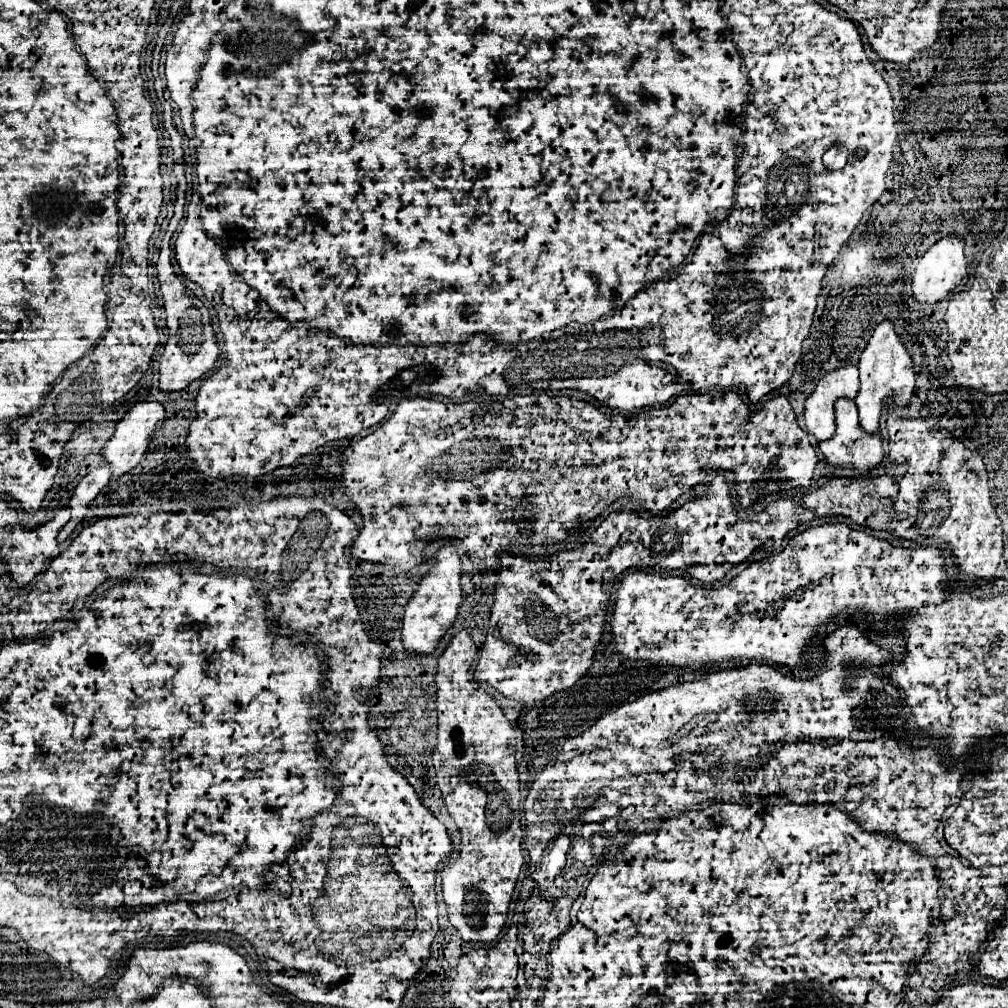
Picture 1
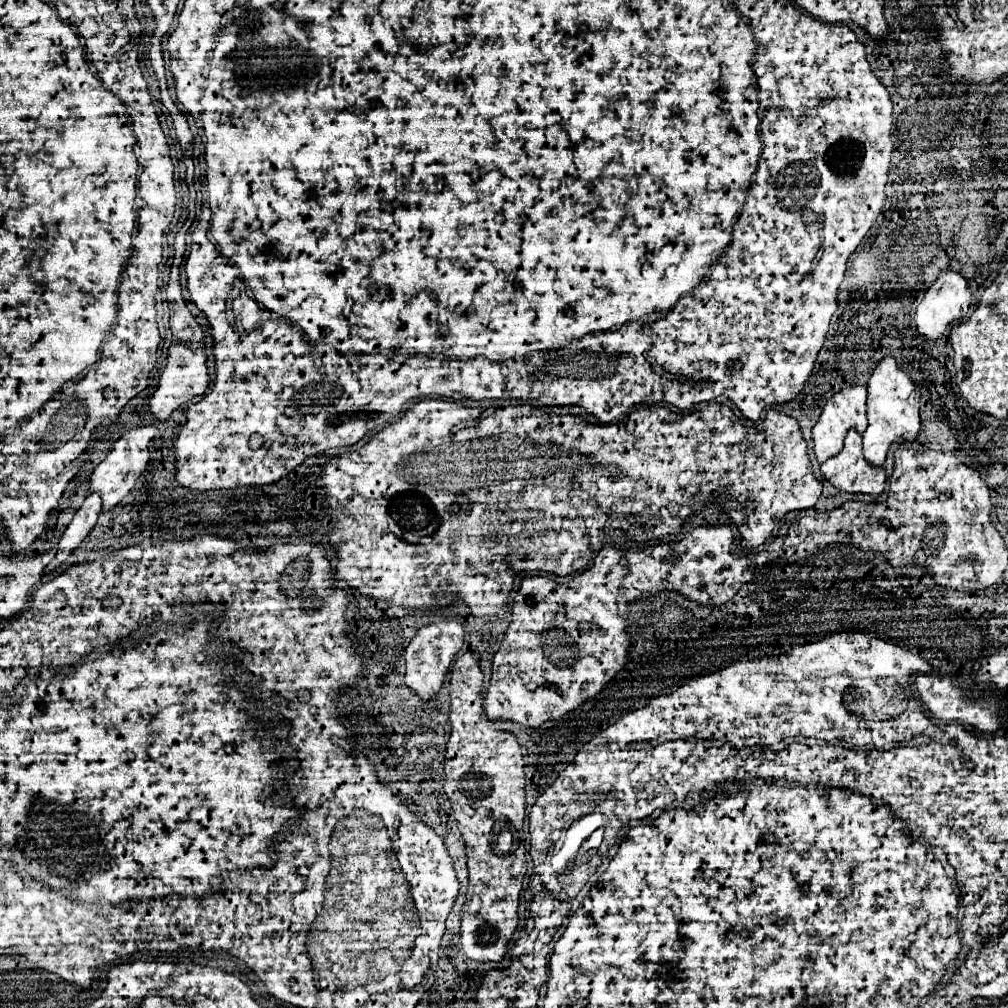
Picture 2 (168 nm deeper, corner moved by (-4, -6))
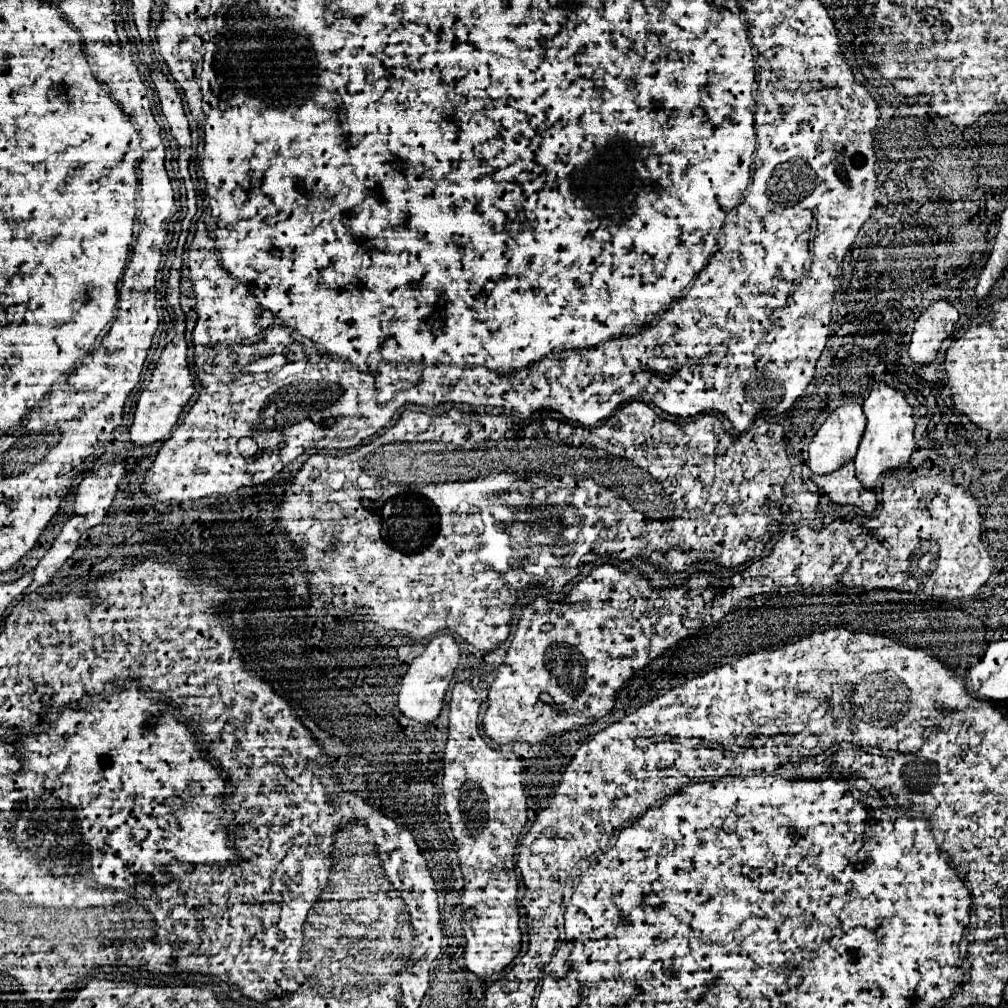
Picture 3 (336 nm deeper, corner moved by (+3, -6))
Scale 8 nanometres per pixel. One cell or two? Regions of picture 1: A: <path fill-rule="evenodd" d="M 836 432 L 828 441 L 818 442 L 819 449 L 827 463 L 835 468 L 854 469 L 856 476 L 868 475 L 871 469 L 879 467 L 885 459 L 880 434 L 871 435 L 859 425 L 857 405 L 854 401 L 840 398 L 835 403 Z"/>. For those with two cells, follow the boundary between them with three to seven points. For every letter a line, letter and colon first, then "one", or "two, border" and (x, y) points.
A: one

